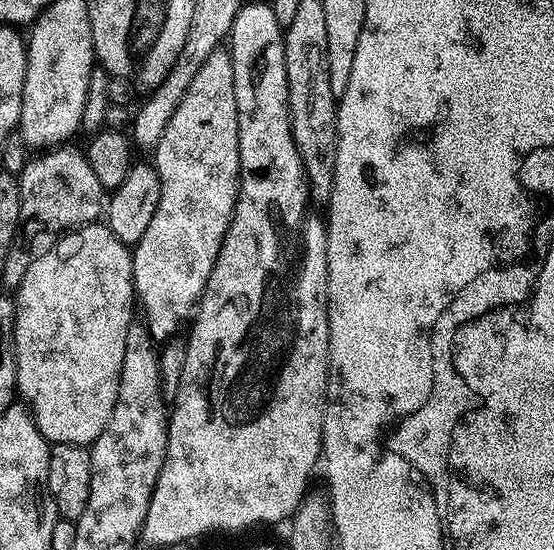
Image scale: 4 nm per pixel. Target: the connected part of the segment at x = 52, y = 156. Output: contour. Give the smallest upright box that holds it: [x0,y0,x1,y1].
[19,146,107,233]

